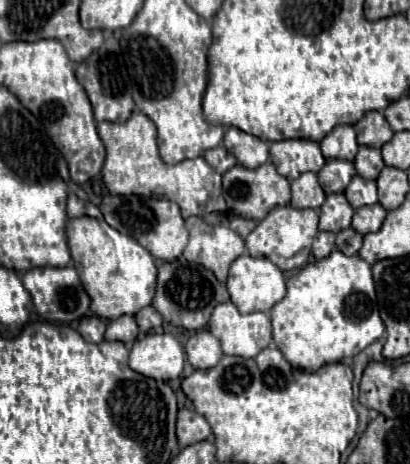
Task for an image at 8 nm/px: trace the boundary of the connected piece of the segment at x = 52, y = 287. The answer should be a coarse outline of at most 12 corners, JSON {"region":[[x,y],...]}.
{"region":[[73,266],[23,274],[35,310],[49,322],[89,312]]}

